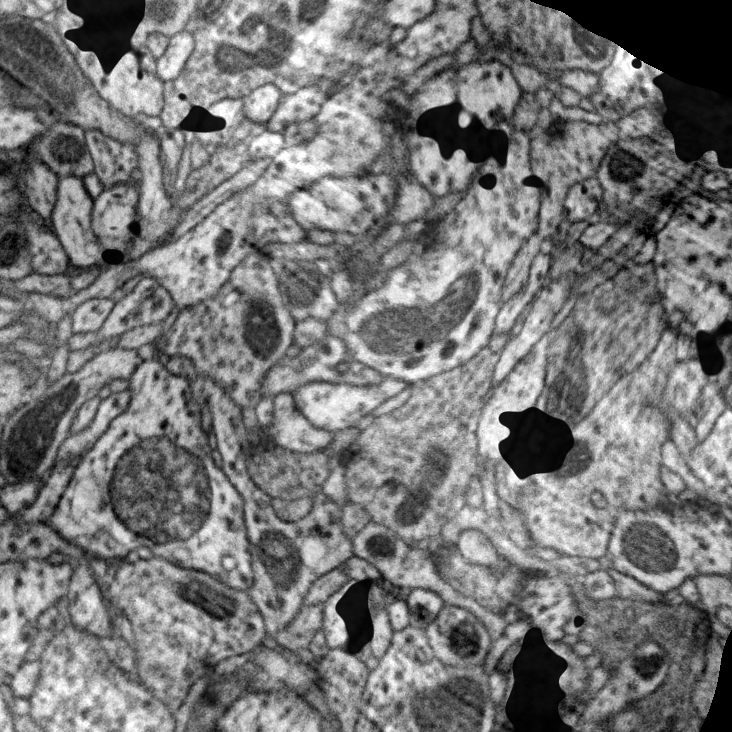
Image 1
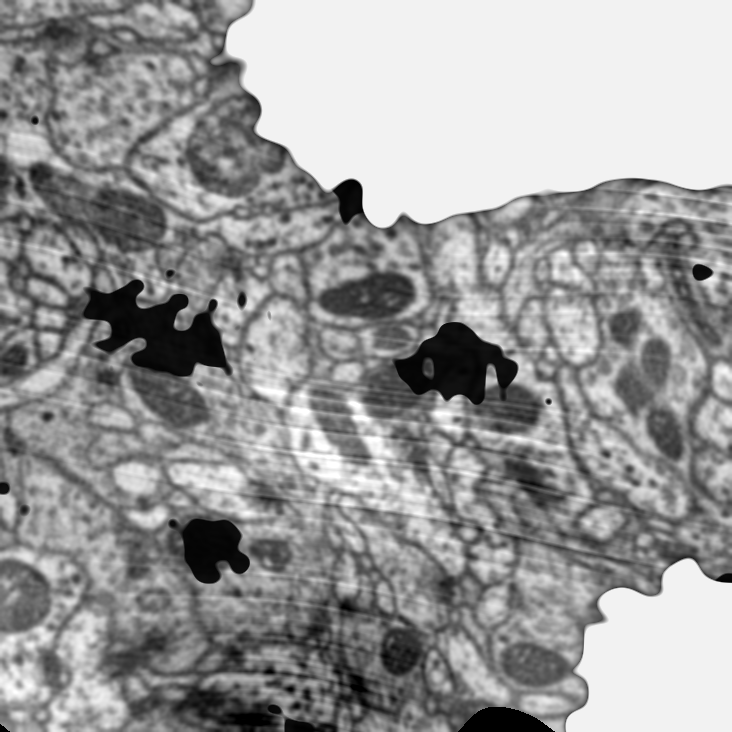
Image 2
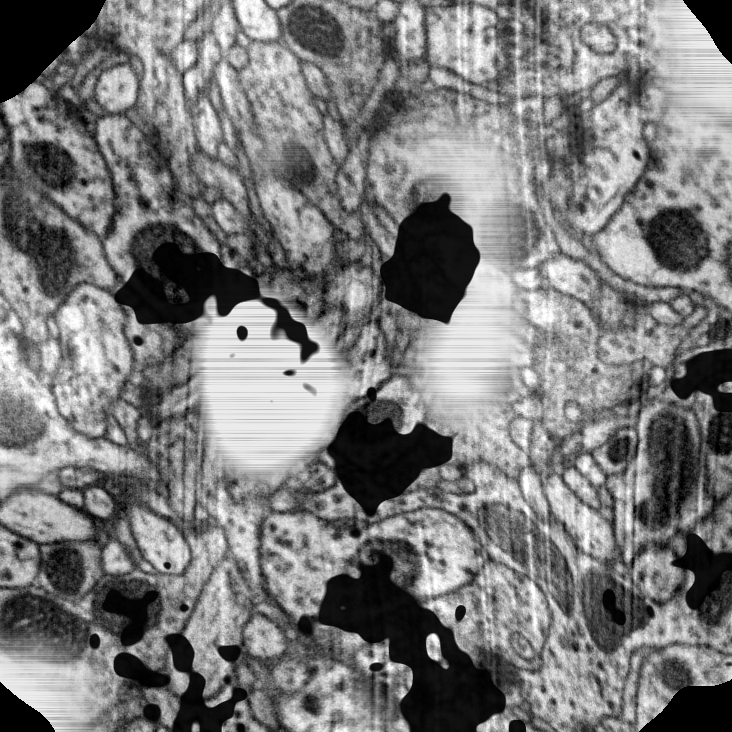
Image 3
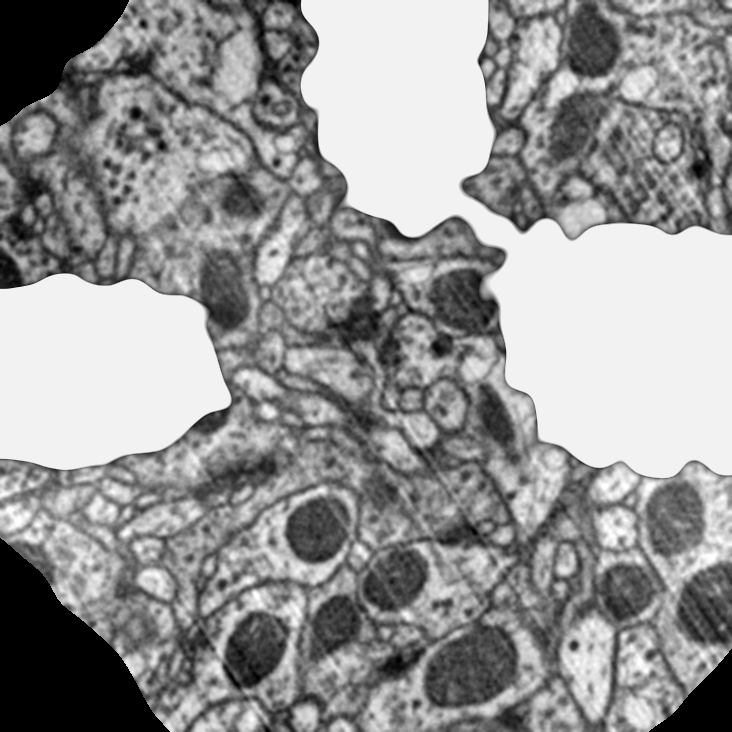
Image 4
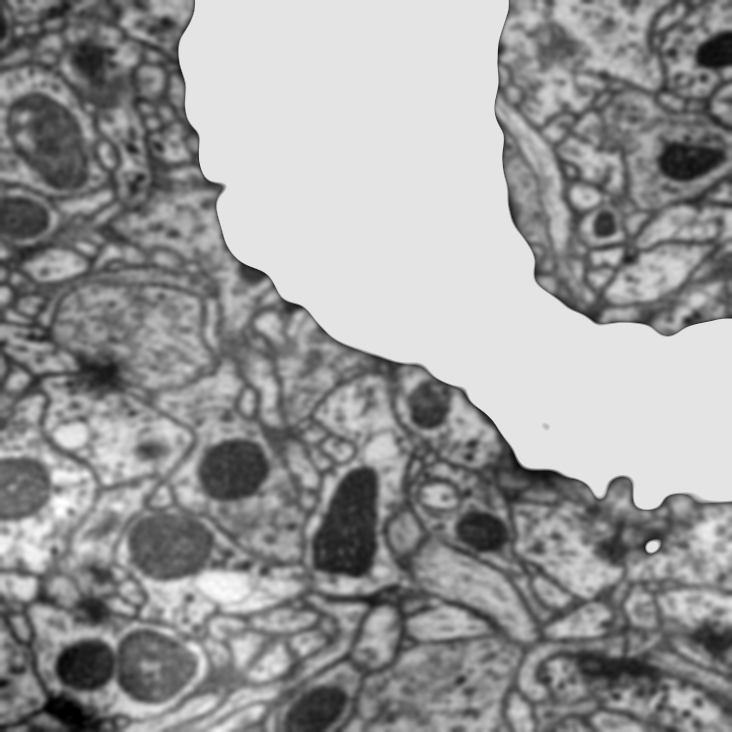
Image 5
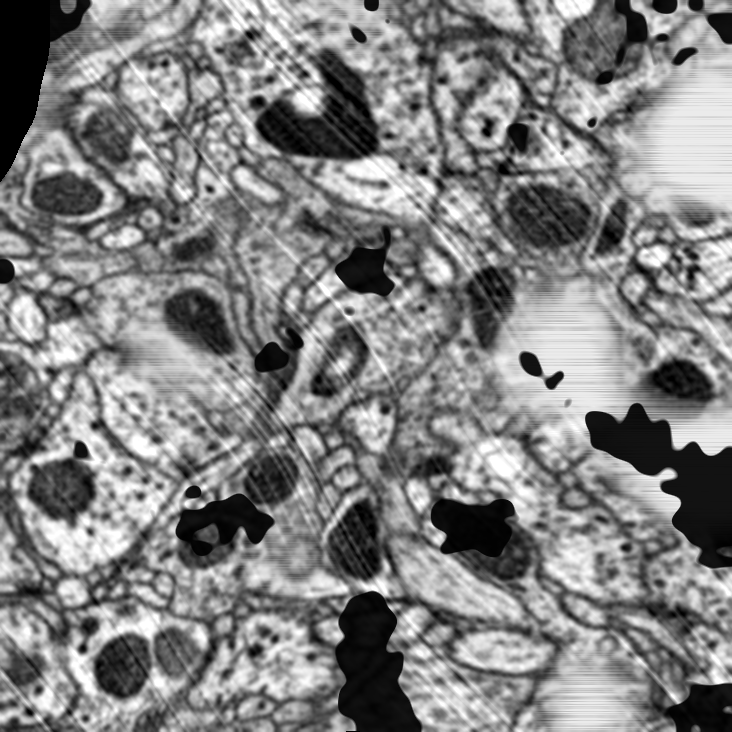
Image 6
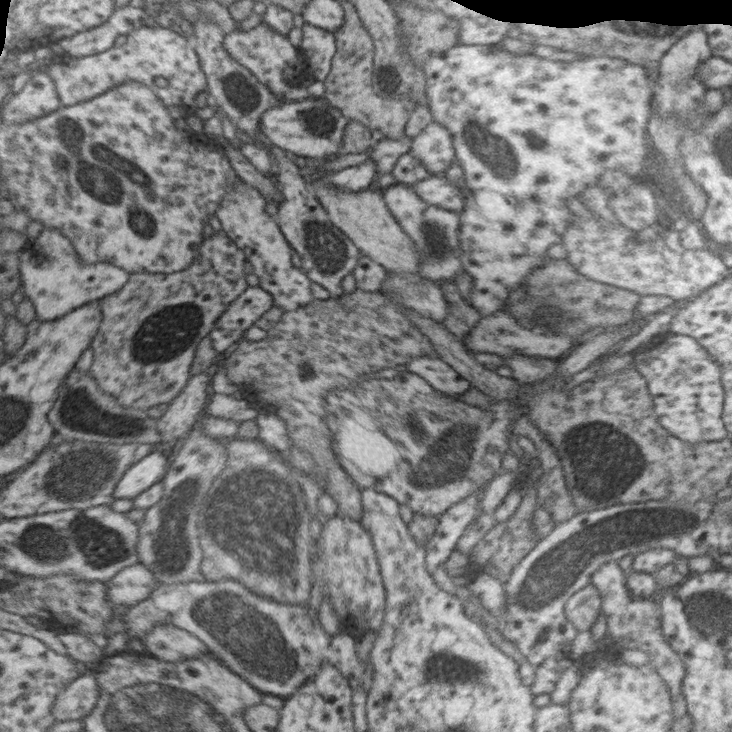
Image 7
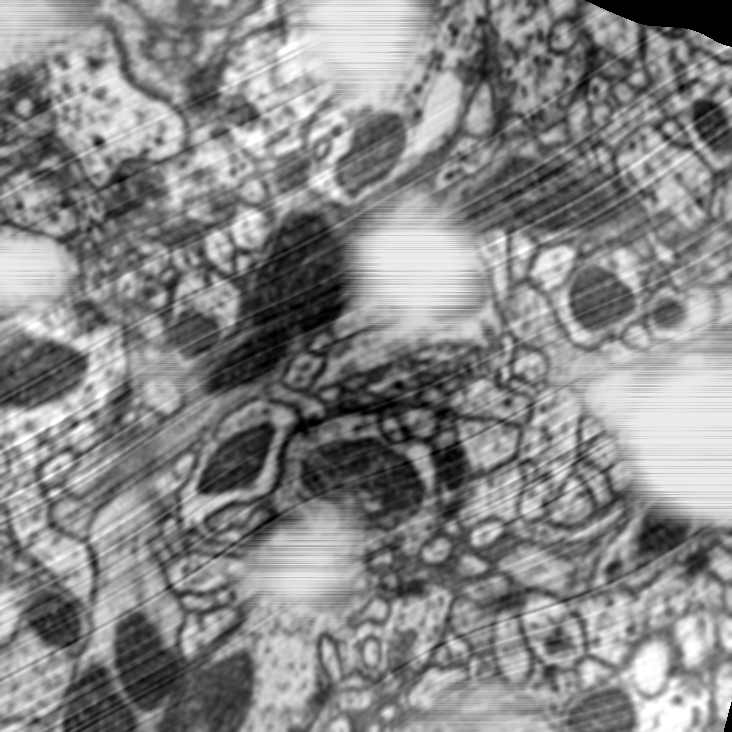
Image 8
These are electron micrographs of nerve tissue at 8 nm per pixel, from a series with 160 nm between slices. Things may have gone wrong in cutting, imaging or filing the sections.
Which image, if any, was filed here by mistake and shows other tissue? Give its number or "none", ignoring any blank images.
8

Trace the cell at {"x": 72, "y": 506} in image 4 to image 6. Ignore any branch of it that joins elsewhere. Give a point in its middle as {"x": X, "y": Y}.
{"x": 4, "y": 243}

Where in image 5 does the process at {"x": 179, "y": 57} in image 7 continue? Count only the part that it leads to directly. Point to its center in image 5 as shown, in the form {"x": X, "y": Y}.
{"x": 713, "y": 616}

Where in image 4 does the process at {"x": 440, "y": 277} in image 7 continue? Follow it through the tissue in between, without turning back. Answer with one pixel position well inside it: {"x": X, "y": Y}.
{"x": 514, "y": 416}

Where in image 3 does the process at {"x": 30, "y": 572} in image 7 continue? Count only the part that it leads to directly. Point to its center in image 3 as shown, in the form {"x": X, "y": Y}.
{"x": 657, "y": 574}

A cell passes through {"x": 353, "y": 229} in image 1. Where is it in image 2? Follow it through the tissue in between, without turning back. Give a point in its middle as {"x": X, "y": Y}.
{"x": 447, "y": 412}

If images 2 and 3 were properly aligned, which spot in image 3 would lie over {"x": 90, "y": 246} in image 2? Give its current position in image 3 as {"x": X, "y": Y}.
{"x": 539, "y": 516}

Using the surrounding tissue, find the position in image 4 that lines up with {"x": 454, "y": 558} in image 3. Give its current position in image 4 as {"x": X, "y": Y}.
{"x": 604, "y": 210}

